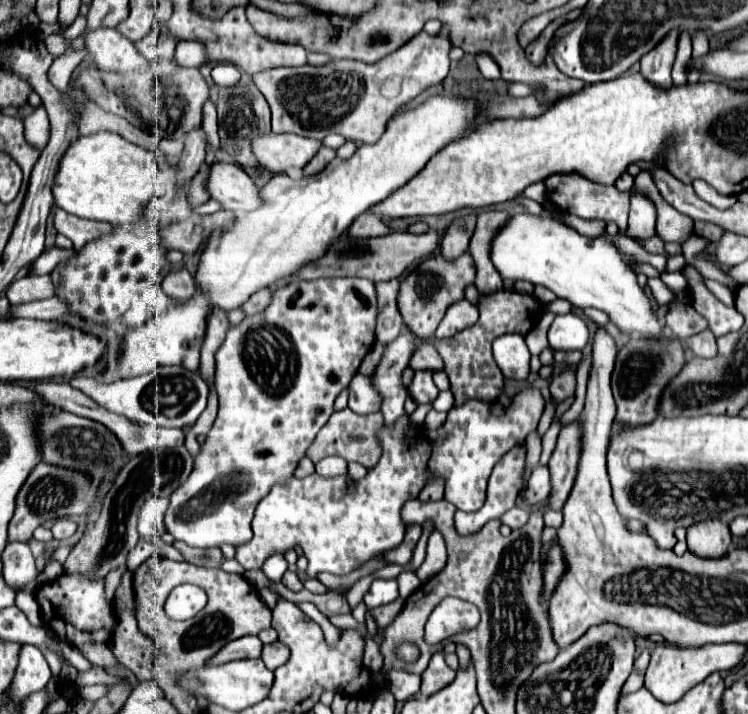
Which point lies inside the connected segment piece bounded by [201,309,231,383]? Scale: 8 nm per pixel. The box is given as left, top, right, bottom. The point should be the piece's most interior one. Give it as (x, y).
(218, 324)

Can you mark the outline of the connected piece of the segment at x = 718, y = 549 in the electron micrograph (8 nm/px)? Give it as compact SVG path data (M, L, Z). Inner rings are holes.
M701 521L687 529L687 547L697 557L725 557L729 545L731 533L721 521Z

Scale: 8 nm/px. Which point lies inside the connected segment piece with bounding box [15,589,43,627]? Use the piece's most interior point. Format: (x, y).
(26, 602)

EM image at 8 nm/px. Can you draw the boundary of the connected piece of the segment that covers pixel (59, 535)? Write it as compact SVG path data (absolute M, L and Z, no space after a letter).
M57 519L51 531L53 531L55 539L63 541L63 539L69 539L77 531L77 525L73 521L69 521L69 519Z

